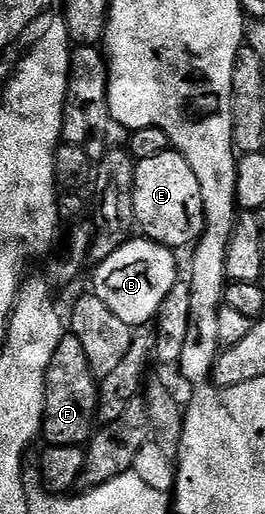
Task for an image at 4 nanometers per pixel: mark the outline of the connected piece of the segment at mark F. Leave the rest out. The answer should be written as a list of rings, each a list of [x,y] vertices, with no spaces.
[[[70,332],[64,333],[57,352],[47,369],[47,395],[43,409],[41,438],[47,446],[83,446],[91,441],[97,429],[99,412],[99,382],[89,368],[81,340]]]

